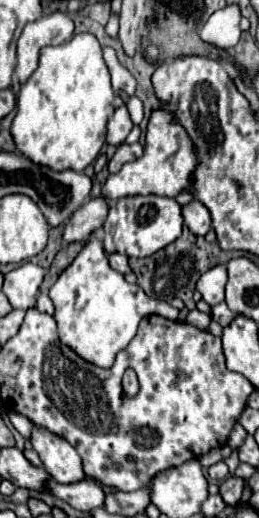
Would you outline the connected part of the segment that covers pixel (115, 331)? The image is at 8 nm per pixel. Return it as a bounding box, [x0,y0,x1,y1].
[50,239,179,369]

